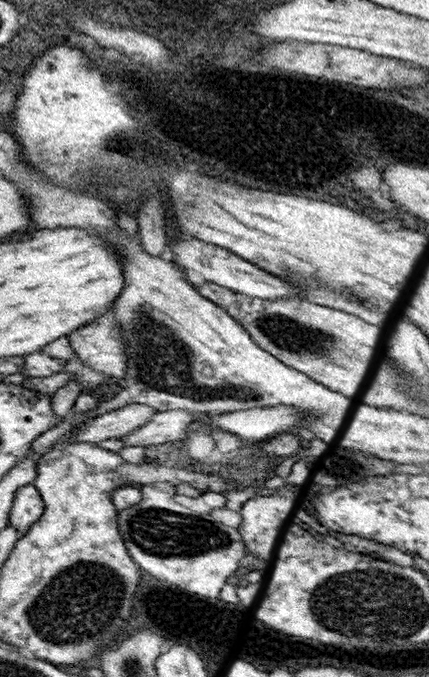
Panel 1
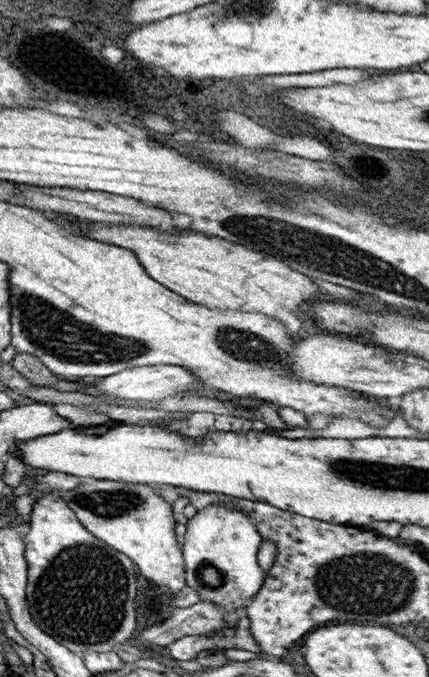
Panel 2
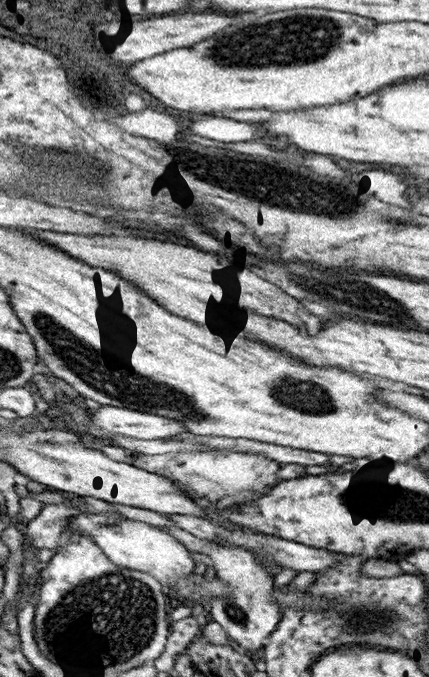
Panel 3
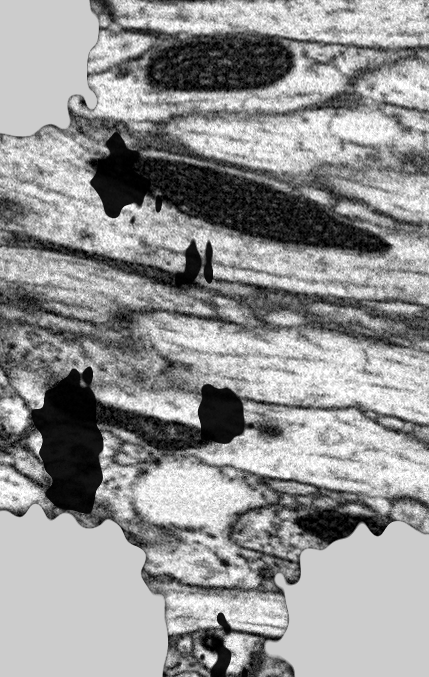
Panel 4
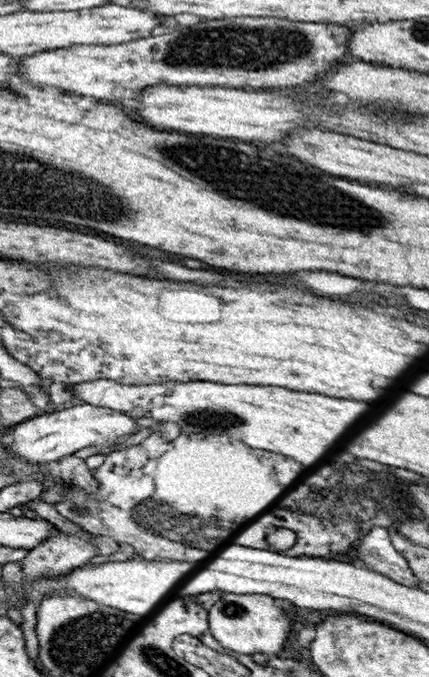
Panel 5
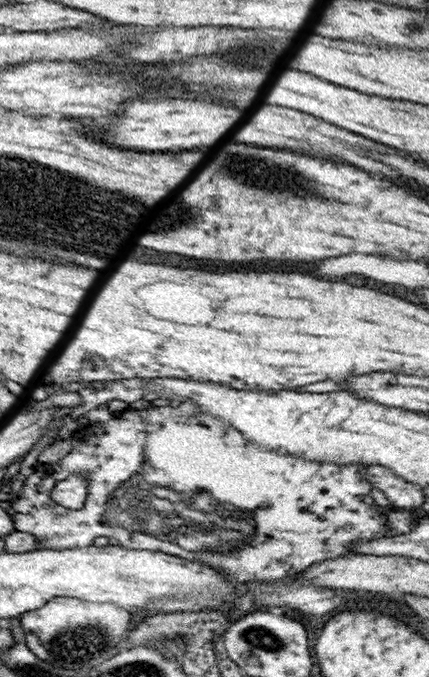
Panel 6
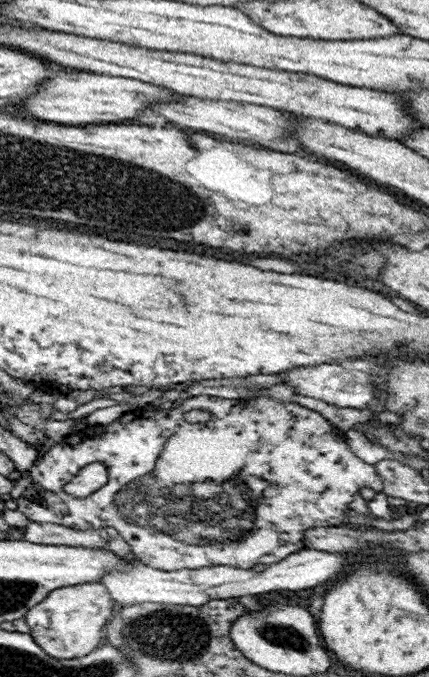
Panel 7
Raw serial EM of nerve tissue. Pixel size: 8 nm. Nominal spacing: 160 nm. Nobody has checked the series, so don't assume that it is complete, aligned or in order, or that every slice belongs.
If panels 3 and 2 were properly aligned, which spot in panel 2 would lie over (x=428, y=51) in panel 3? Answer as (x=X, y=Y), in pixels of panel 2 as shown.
(x=378, y=36)

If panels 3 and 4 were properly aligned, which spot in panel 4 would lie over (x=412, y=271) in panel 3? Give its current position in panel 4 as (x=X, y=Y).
(x=382, y=292)

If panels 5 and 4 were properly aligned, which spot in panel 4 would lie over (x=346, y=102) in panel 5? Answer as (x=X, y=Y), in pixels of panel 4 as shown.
(x=318, y=121)

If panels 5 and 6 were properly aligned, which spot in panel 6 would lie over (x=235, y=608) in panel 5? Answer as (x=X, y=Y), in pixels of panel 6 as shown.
(x=245, y=631)

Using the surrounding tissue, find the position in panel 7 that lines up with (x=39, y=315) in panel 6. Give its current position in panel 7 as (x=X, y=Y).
(x=24, y=295)

